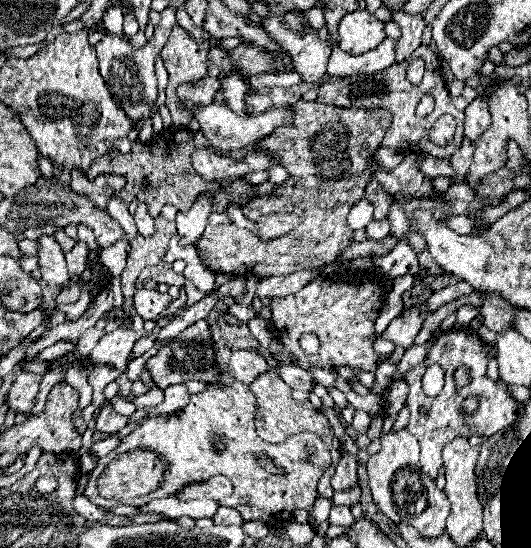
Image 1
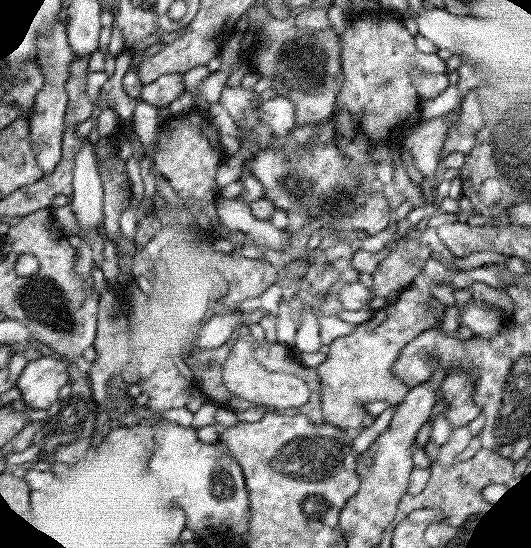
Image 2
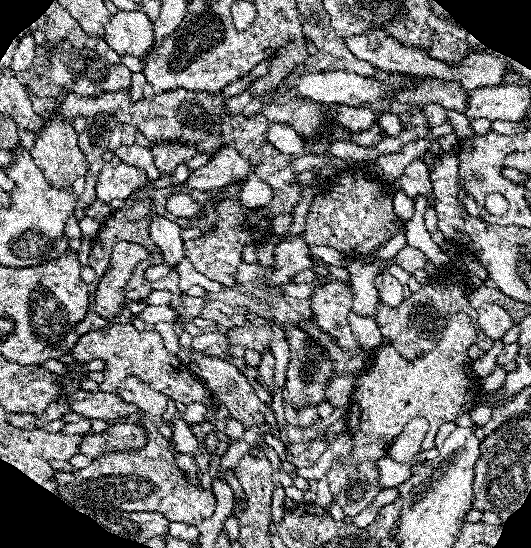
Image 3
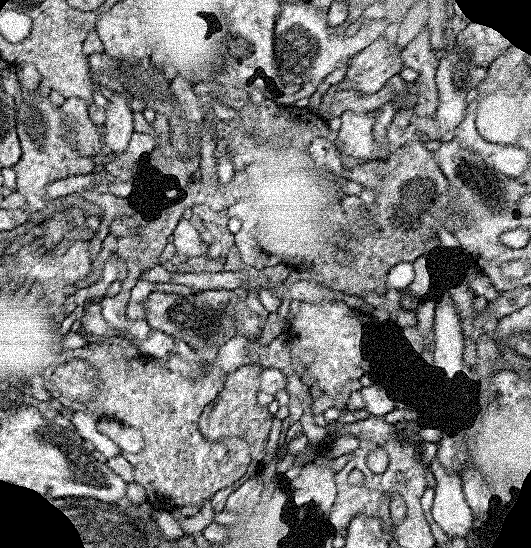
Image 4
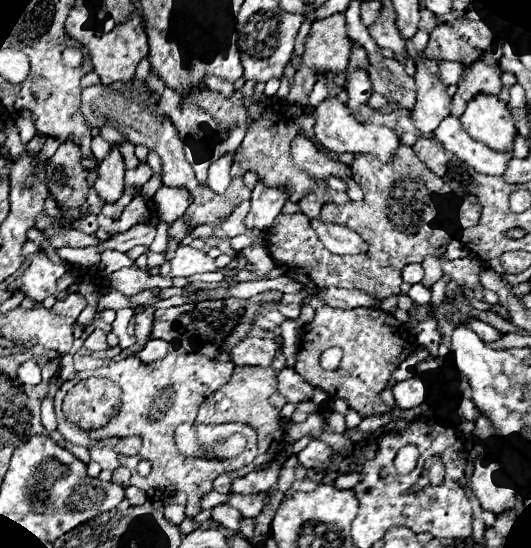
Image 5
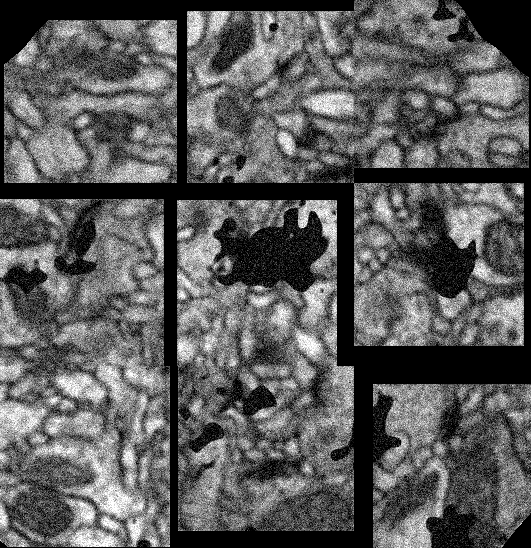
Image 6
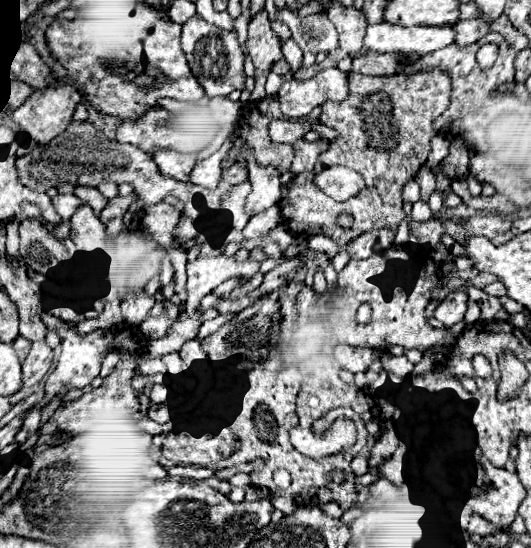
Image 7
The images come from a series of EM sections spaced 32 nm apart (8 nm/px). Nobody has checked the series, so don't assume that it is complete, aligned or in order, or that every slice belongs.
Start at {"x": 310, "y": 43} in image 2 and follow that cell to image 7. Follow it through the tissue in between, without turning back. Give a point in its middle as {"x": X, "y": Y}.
{"x": 323, "y": 390}

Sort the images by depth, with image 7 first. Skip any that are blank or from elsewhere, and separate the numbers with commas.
7, 5, 1, 4, 6, 3, 2

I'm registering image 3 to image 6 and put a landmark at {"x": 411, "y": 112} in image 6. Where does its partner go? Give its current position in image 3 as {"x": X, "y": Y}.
{"x": 434, "y": 127}

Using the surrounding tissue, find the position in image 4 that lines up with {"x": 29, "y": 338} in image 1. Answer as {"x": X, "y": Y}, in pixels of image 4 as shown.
{"x": 74, "y": 180}

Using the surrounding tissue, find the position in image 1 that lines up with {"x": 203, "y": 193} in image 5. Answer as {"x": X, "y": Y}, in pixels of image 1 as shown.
{"x": 134, "y": 239}

